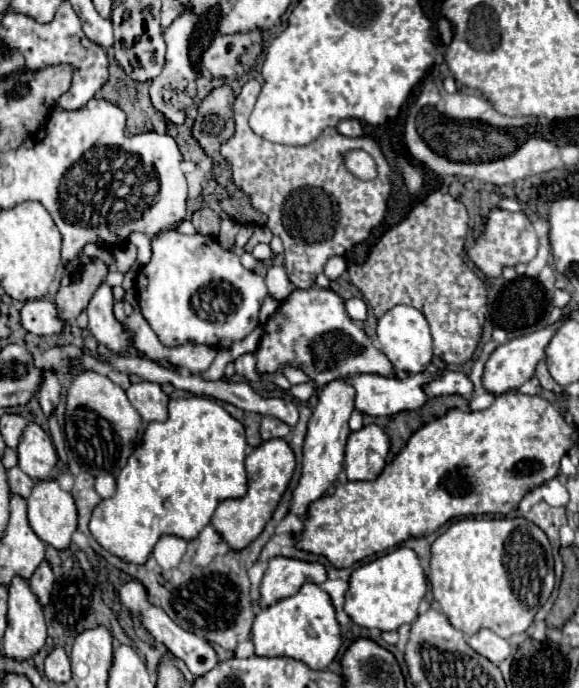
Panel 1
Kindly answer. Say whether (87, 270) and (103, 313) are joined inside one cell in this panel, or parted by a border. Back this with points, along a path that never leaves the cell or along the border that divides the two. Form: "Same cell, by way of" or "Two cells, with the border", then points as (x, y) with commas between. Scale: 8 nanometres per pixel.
Two cells, with the border (86, 311), (93, 294), (95, 294), (97, 288), (104, 281)

